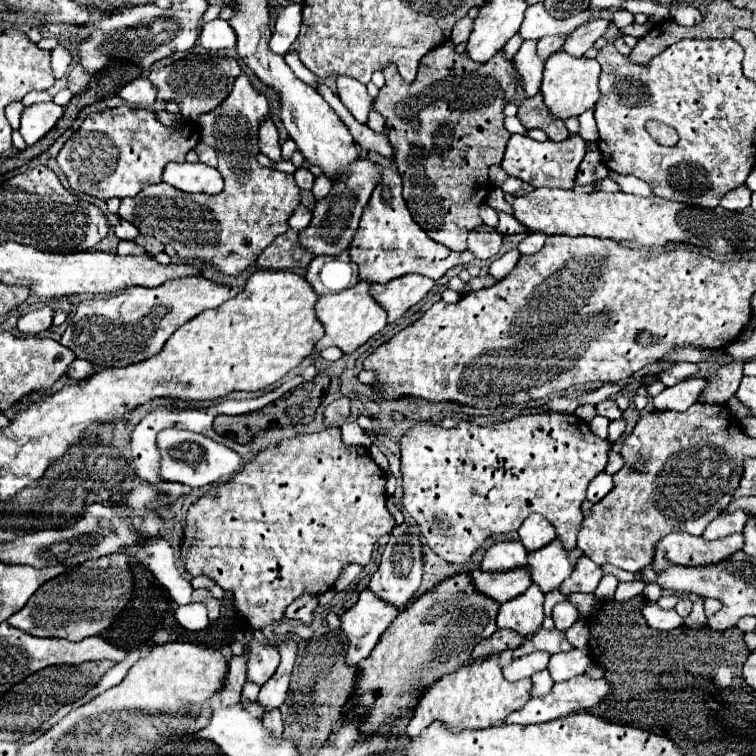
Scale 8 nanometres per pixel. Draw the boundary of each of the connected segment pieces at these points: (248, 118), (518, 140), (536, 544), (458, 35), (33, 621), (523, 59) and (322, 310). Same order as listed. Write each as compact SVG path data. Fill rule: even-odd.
M241 73L229 97L217 109L197 119L201 141L219 153L217 169L225 179L225 189L219 195L189 195L167 183L157 183L135 197L121 199L119 217L135 223L143 235L153 235L161 243L171 245L181 259L199 259L223 275L245 271L277 235L289 229L287 219L301 205L301 189L293 173L261 167L255 161L259 153L257 131L267 111L267 97Z
M511 135L501 167L507 171L507 175L519 177L519 179L523 179L525 183L529 183L533 187L573 189L575 173L579 169L579 163L583 161L583 155L585 155L585 141L581 139L581 135L571 135L571 165L569 163L565 165L565 157L567 157L565 141L539 143L539 141L531 139L529 135Z
M531 513L523 521L523 525L519 527L517 533L519 533L519 539L527 551L537 551L557 537L555 527L539 513Z
M463 17L455 27L453 27L453 33L451 33L451 41L457 45L457 43L465 43L471 35L471 29L473 29L473 19L471 17Z
M115 553L95 561L69 567L67 573L43 583L27 601L27 605L7 621L37 637L63 637L83 641L85 637L103 633L123 611L133 595L133 573L125 553Z
M525 41L521 45L521 49L515 53L515 65L517 65L517 73L521 75L523 81L523 89L529 95L539 93L541 87L541 75L543 75L543 61L539 61L537 57L537 41Z
M359 281L355 287L349 287L341 293L321 295L315 303L315 315L325 327L325 335L315 343L315 349L321 351L325 347L339 347L343 353L353 353L361 347L369 337L379 333L387 325L387 313L377 305L377 301L369 295L369 283Z

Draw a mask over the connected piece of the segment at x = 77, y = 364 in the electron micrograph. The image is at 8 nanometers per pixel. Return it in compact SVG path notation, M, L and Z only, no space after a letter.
M75 359L71 363L71 369L67 369L67 375L73 377L73 379L77 379L77 381L83 381L91 373L93 373L93 365L87 359Z

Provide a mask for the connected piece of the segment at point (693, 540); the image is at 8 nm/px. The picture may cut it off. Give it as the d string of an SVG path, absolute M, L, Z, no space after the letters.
M669 533L663 537L655 547L655 569L661 571L665 567L665 561L677 563L677 565L711 565L719 563L731 553L739 551L743 547L743 533L733 533L715 541L707 541L701 535L691 533Z

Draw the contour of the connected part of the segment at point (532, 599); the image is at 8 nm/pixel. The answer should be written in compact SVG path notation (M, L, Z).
M531 585L523 595L505 601L497 615L499 629L513 629L523 637L531 637L543 623L543 591Z

